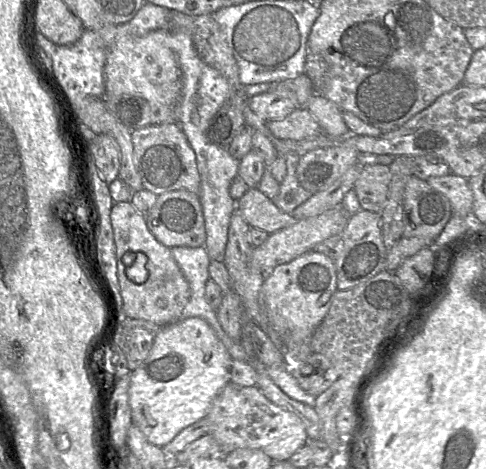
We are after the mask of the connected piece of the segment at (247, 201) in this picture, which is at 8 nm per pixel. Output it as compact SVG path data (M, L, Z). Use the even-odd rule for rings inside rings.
M257 187L250 188L239 201L236 201L236 209L251 227L263 230L269 235L298 221L291 214L282 212L272 199Z

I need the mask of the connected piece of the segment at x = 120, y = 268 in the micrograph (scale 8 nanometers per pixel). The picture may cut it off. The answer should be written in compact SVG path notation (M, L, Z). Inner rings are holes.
M130 201L114 203L110 219L116 252L117 276L125 315L128 318L146 320L158 326L167 326L180 321L180 315L189 302L191 290L172 256L171 249L154 237L147 227L146 217ZM128 251L142 252L146 255L148 278L144 283L137 284L128 277L123 263L123 256Z

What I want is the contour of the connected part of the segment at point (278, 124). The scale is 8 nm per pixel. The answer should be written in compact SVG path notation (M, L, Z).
M306 107L296 108L281 120L267 121L267 127L274 137L286 140L303 140L323 133Z

